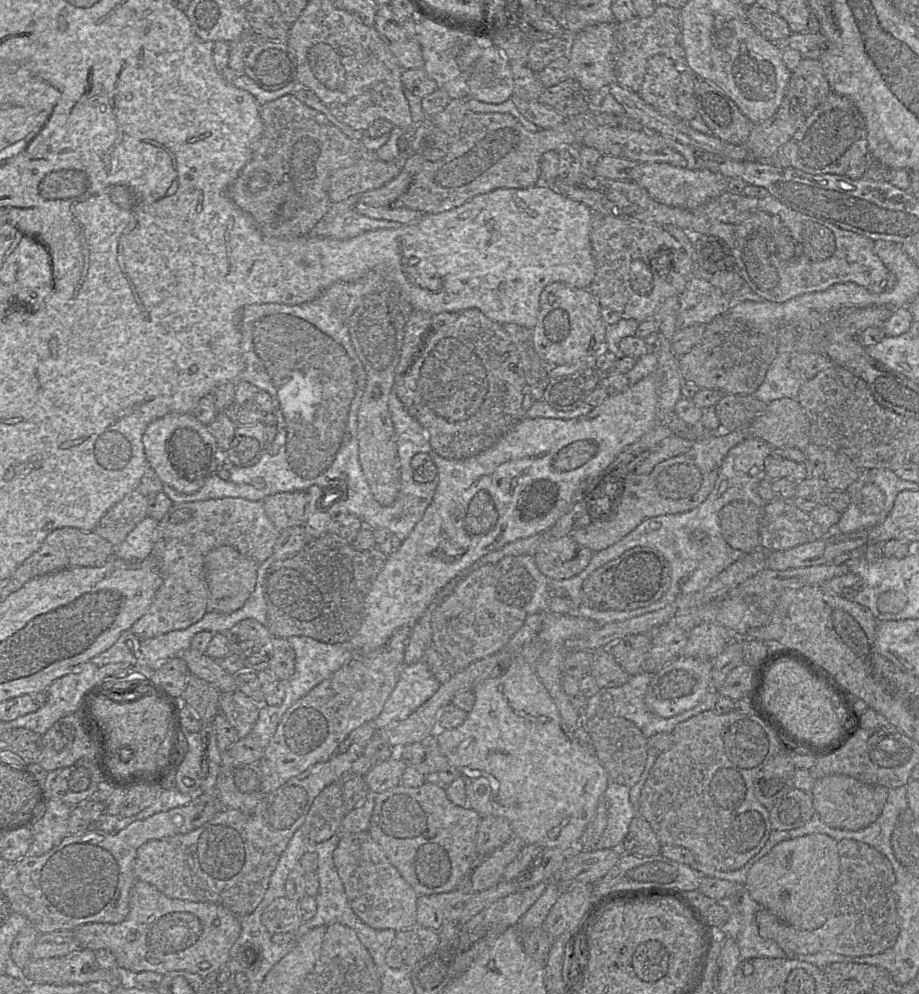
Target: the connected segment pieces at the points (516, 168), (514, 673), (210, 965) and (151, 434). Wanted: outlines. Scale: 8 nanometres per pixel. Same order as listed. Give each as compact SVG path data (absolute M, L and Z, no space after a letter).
M461 98L461 99L452 99L450 103L447 105L447 107L435 114L432 117L427 117L430 118L435 125L437 125L447 136L448 138L448 151L446 155L438 160L438 161L428 161L424 159L422 156L417 155L417 154L411 154L407 160L404 163L403 168L401 169L400 173L393 178L389 183L386 185L382 186L381 188L371 190L364 192L362 194L358 195L358 201L360 203L363 203L367 206L371 207L388 207L391 205L402 205L404 207L414 209L421 211L425 214L438 214L442 213L445 211L449 211L453 208L456 208L458 206L461 206L465 202L471 200L477 195L485 194L488 192L491 192L493 190L499 189L499 188L514 188L514 189L523 189L523 188L528 188L531 186L535 186L540 183L540 160L542 155L550 150L557 150L560 146L566 145L566 144L573 144L573 145L581 145L581 141L583 137L586 135L586 133L592 129L595 129L599 126L610 126L610 127L625 127L628 129L632 130L639 130L639 129L645 129L641 124L637 123L636 121L630 119L627 117L625 114L624 115L614 115L610 113L605 113L601 112L598 110L598 108L591 108L590 110L573 116L566 118L566 121L556 127L549 128L549 129L540 129L536 132L530 132L524 126L511 114L508 113L477 113L473 112L472 110L469 109L468 104L467 104L467 99Z
M514 661L502 675L477 683L472 691L475 695L475 703L463 724L454 729L436 732L436 739L442 753L446 756L449 764L458 770L460 777L465 782L467 808L476 811L481 817L499 816L507 819L513 835L519 837L525 845L533 844L543 849L576 848L585 828L595 814L599 799L603 797L610 782L604 767L595 755L589 754L577 743L573 736L573 728L569 728L563 722L556 704L538 678L534 668L528 663Z
M136 880L130 894L130 911L119 924L87 923L72 930L80 949L106 949L113 953L120 969L128 974L188 971L205 978L227 965L230 949L241 933L240 919L224 907L208 902L193 902L166 896L148 882Z
M171 413L154 420L145 429L142 442L149 466L161 481L185 494L200 490L224 463L214 436L193 414Z

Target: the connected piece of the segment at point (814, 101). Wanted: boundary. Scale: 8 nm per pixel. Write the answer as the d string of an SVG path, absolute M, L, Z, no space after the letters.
M802 58L791 71L786 97L789 97L791 112L807 118L831 92L820 60Z

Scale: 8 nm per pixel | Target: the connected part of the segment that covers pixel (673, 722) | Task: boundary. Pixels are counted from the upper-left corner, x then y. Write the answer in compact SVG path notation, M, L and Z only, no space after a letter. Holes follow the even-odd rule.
M641 672L637 675L630 676L629 680L620 687L601 688L599 692L588 699L587 708L583 714L583 720L590 720L592 717L594 717L597 713L597 707L601 705L602 710L604 710L606 713L633 722L635 726L641 730L643 735L647 739L649 739L651 736L657 733L671 733L679 723L703 711L714 710L716 702L720 696L717 690L710 689L709 692L706 693L702 701L695 707L686 710L676 716L662 718L661 716L658 716L657 714L652 712L645 702L646 691L648 685L652 680L652 676L653 674ZM603 694L605 694L606 698L604 698L603 701L600 701Z

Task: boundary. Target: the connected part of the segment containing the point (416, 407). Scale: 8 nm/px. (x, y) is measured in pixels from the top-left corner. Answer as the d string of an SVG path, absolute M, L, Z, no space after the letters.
M476 308L434 314L428 334L421 355L406 373L397 375L395 391L408 413L424 428L432 450L453 460L475 456L494 446L527 415L523 408L526 380L519 352L503 326Z

